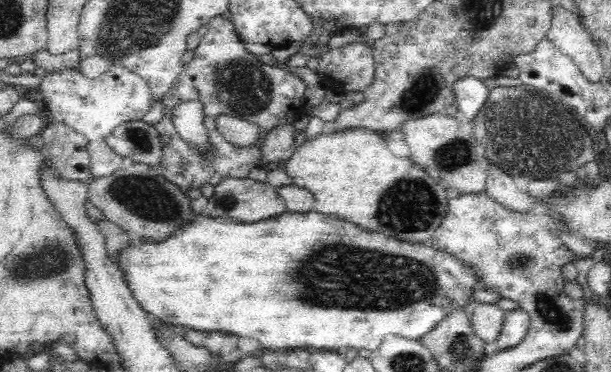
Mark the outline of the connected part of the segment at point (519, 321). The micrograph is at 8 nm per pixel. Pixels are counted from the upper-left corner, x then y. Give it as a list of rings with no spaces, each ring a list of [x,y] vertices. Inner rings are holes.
[[[517,307],[506,314],[502,333],[492,346],[493,350],[504,351],[522,342],[531,324],[530,316],[524,308]]]

